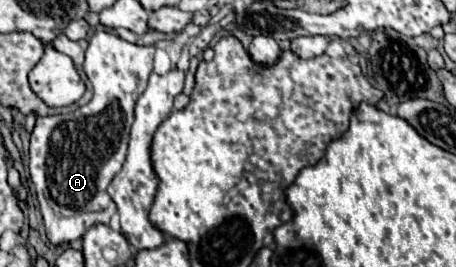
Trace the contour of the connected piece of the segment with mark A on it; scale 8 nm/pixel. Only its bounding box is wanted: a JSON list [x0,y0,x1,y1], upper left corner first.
[30,29,156,245]

